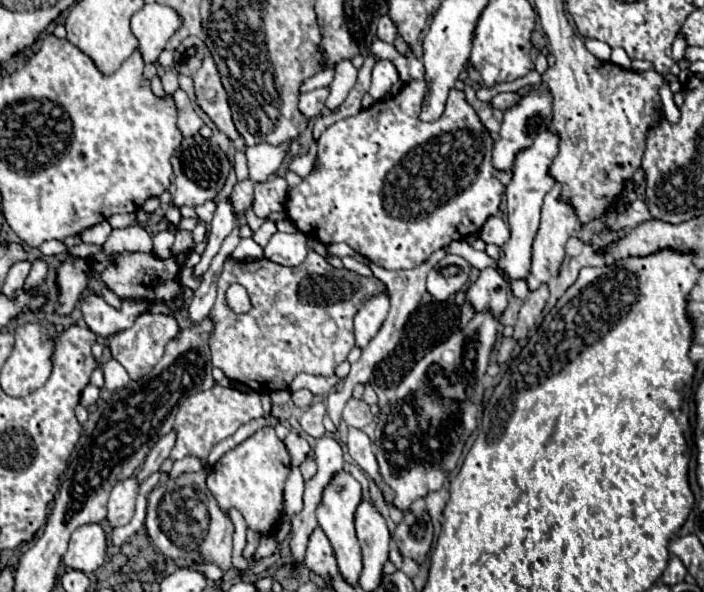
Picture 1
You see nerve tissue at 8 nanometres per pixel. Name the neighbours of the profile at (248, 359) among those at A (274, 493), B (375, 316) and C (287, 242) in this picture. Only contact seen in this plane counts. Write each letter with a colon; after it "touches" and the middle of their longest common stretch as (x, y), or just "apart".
A: apart
B: touches (357, 312)
C: touches (286, 265)

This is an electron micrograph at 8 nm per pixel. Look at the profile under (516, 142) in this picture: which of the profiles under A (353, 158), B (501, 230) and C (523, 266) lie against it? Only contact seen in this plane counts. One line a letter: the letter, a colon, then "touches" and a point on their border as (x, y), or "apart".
A: touches (491, 158)
B: apart
C: touches (526, 147)

